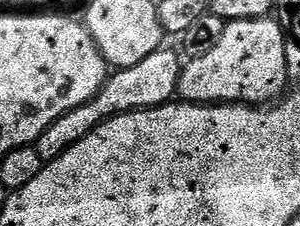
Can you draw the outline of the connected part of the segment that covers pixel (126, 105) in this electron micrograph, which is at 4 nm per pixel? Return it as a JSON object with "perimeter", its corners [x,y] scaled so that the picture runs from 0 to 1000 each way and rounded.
{"perimeter":[[[563,212],[523,221],[507,230],[507,248],[467,265],[467,283],[440,283],[440,301],[380,310],[357,341],[337,407],[303,451],[267,478],[240,478],[240,496],[200,513],[200,531],[160,549],[160,566],[147,566],[147,584],[120,633],[140,721],[150,726],[213,690],[213,673],[227,673],[227,655],[240,655],[267,619],[280,619],[280,602],[307,588],[357,522],[380,522],[390,504],[423,504],[443,487],[550,469],[557,451],[570,447],[590,420],[593,358],[613,288],[597,226],[580,221],[563,221]]]}

